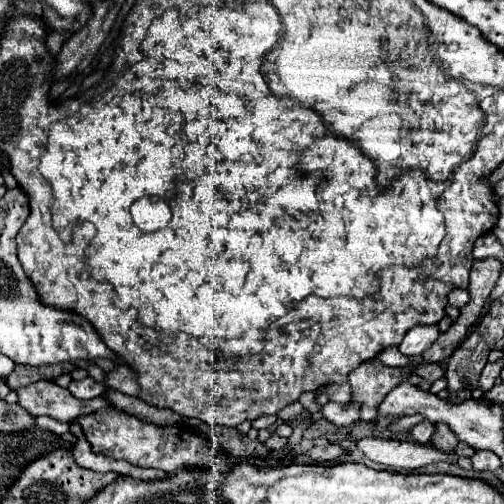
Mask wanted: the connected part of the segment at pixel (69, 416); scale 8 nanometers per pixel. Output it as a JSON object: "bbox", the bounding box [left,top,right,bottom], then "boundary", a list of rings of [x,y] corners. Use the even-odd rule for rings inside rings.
{"bbox":[16,380,110,422],"boundary":[[[48,380],[28,384],[20,390],[16,390],[16,394],[18,394],[18,404],[28,414],[32,414],[32,416],[46,414],[60,422],[72,422],[76,416],[92,414],[100,408],[110,406],[102,396],[98,396],[94,400],[92,398],[78,400],[68,390],[64,390],[58,384],[48,382]]]}

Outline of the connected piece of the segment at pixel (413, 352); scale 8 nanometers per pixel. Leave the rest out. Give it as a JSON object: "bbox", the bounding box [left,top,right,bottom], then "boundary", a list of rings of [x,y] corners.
{"bbox":[398,324,440,356],"boundary":[[[432,324],[432,326],[414,326],[406,334],[404,342],[398,348],[404,356],[420,356],[424,350],[428,350],[436,342],[438,336],[440,336],[440,330],[438,330],[436,324]]]}

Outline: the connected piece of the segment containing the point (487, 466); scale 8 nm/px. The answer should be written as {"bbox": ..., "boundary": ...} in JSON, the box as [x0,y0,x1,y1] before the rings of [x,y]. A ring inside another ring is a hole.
{"bbox":[470,450,500,472],"boundary":[[[486,450],[476,452],[470,460],[472,460],[474,470],[490,470],[490,472],[494,472],[496,468],[500,468],[500,458],[496,454],[492,454],[492,452],[486,452]]]}

